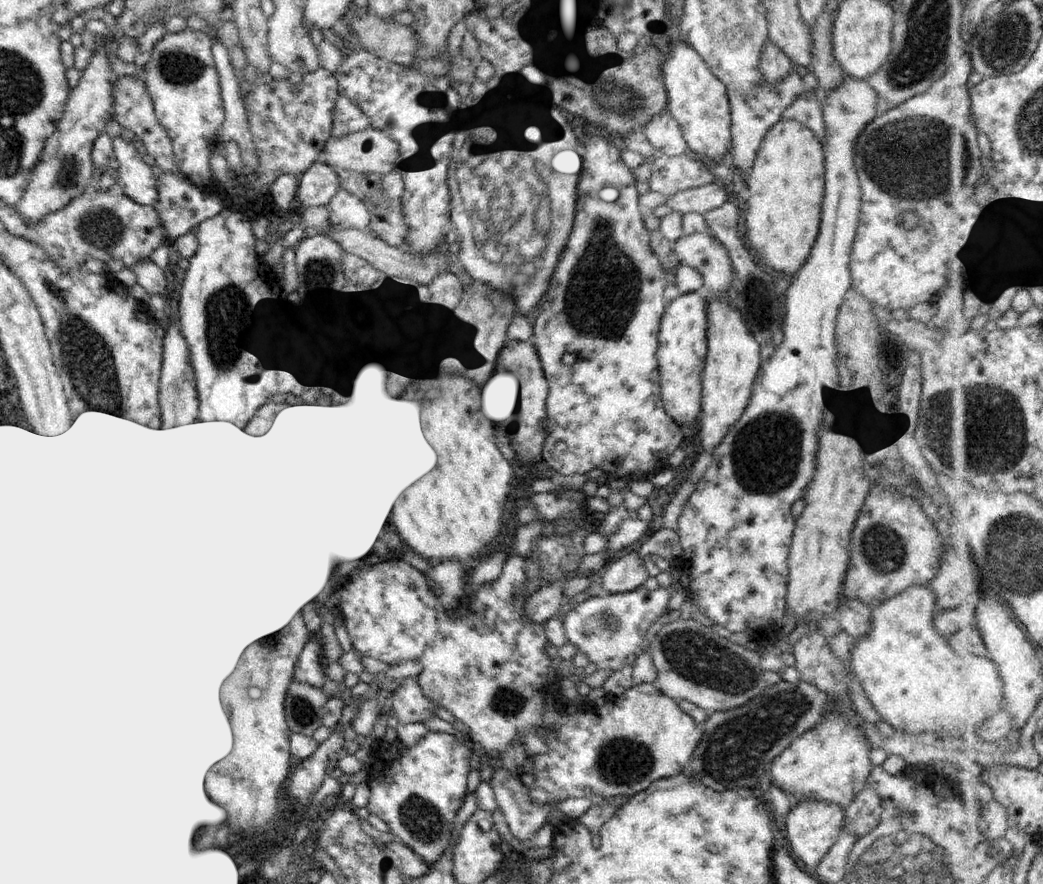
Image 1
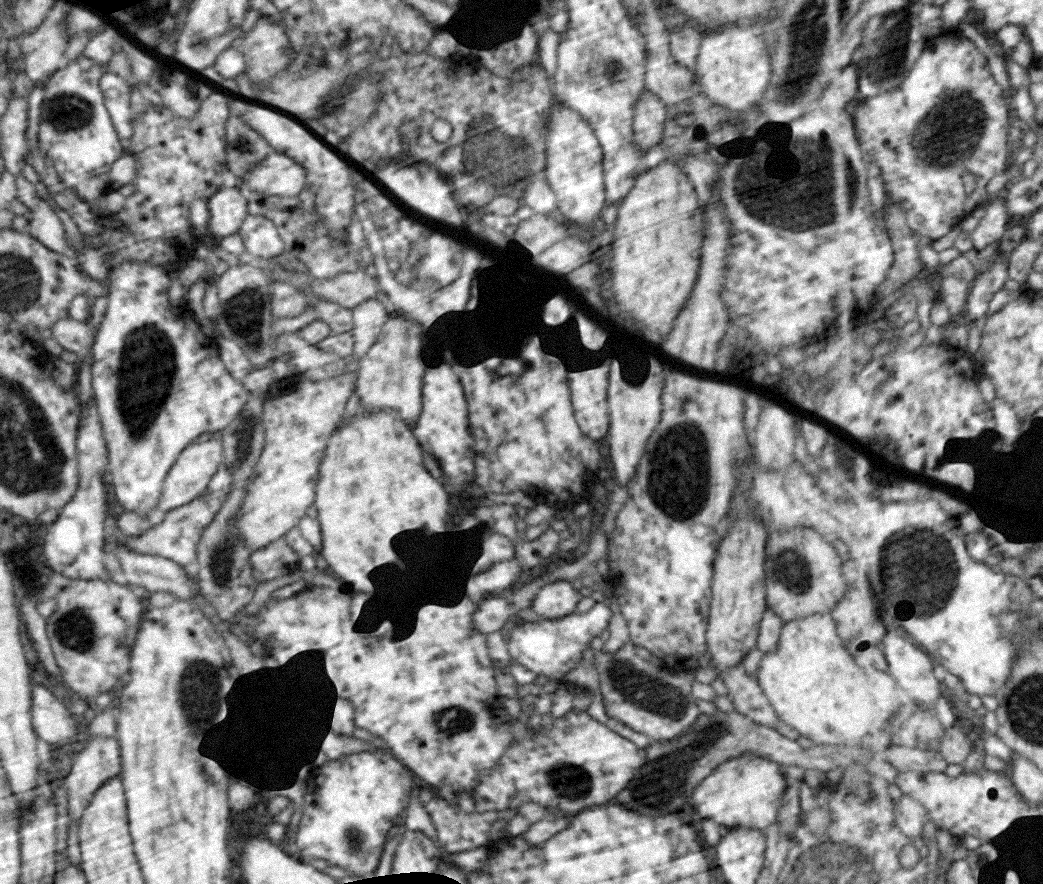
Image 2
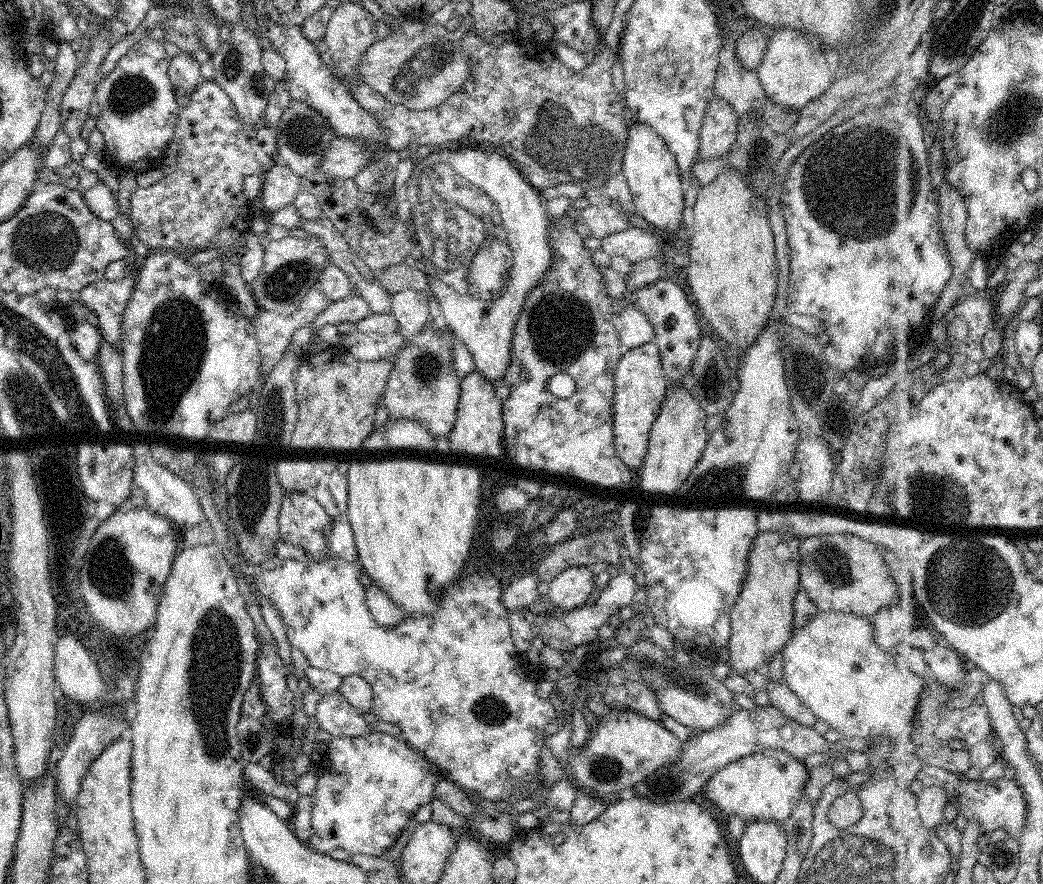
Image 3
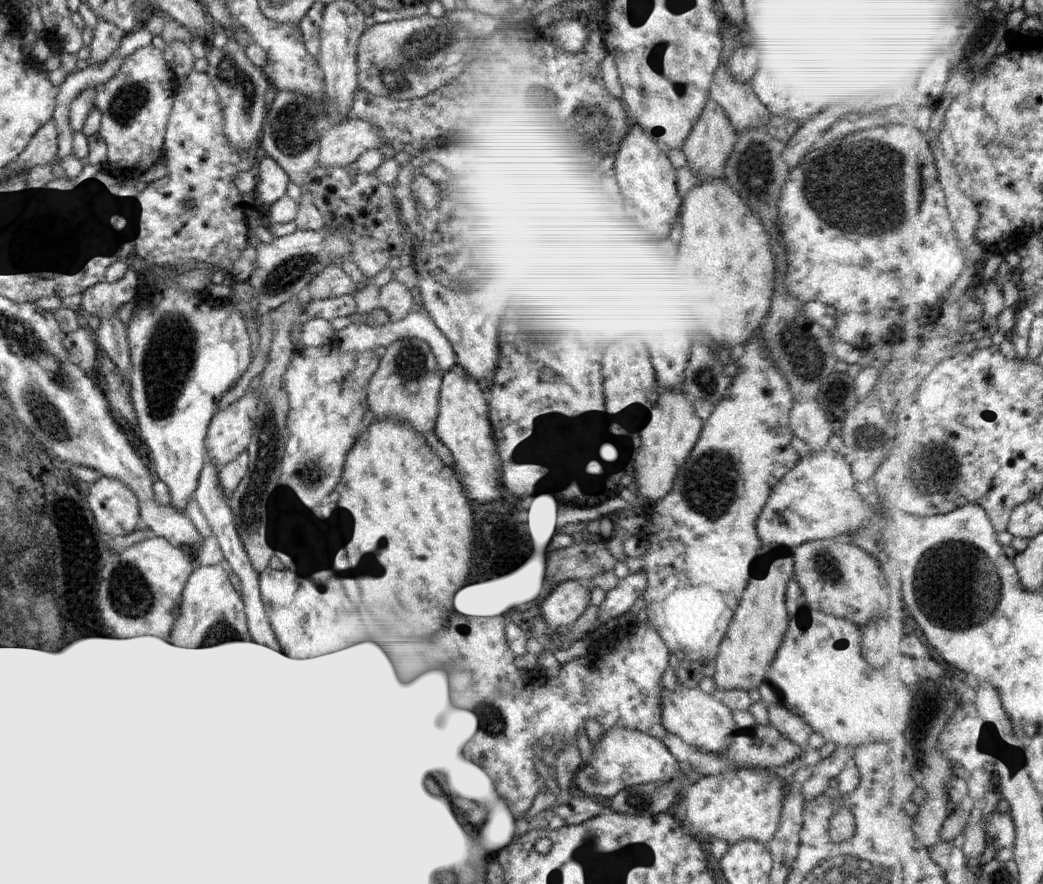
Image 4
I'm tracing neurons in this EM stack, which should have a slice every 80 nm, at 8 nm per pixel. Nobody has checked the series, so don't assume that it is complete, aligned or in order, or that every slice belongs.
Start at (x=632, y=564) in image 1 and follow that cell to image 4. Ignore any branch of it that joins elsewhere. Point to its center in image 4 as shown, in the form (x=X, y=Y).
(x=564, y=606)

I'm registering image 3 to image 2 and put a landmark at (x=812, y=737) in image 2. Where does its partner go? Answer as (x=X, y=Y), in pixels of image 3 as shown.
(x=839, y=729)

